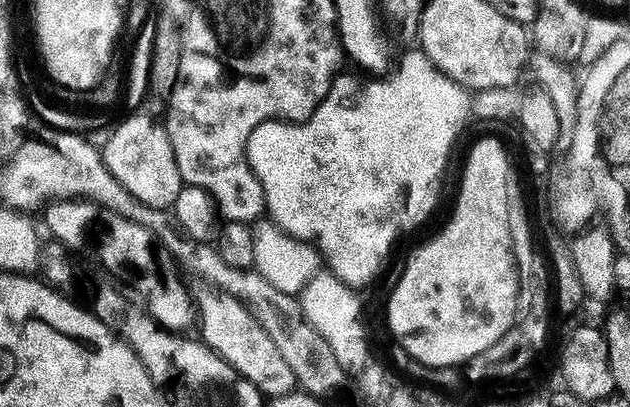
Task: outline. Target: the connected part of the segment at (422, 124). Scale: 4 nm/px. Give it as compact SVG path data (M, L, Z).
M416 51L416 53L405 54L399 70L397 69L398 65L390 75L384 76L382 79L371 79L368 85L362 85L355 77L340 75L335 78L333 87L321 103L321 107L317 107L317 111L307 121L302 123L266 121L264 125L257 127L257 131L253 131L247 144L247 158L252 171L263 184L270 220L274 221L280 229L284 229L289 236L297 238L298 241L313 243L319 250L319 256L325 262L326 268L334 273L337 279L356 291L363 291L363 288L378 275L383 260L390 255L395 240L402 233L407 233L410 229L425 224L434 215L435 208L439 205L439 184L443 181L443 172L447 169L451 148L454 147L455 140L462 135L467 120L472 120L473 117L471 112L472 94L468 90L462 89L457 83L453 83L453 79L446 77L427 58L426 53Z

